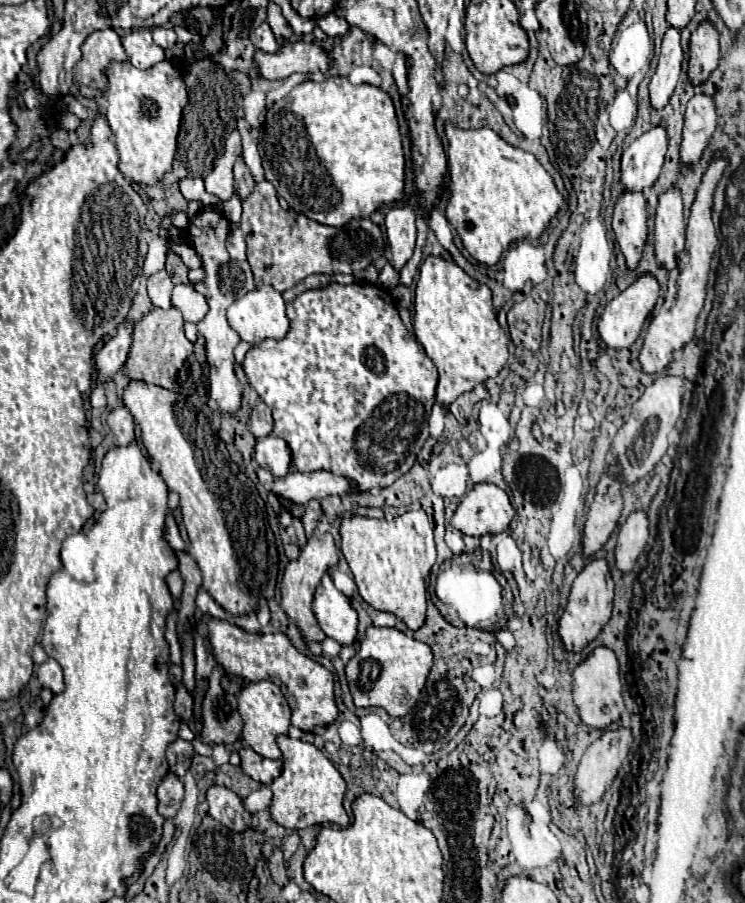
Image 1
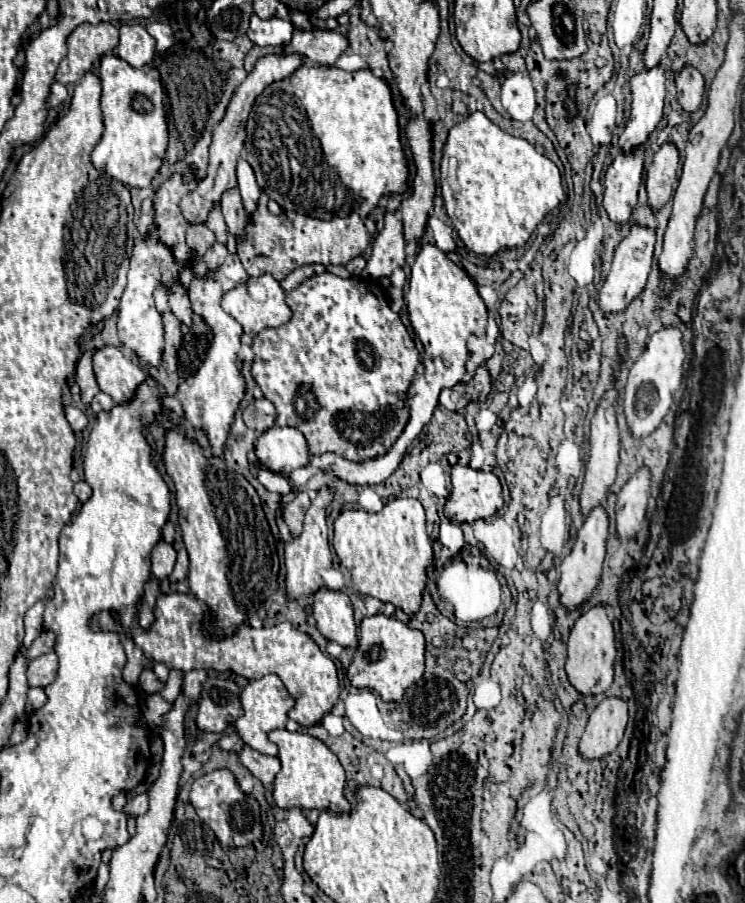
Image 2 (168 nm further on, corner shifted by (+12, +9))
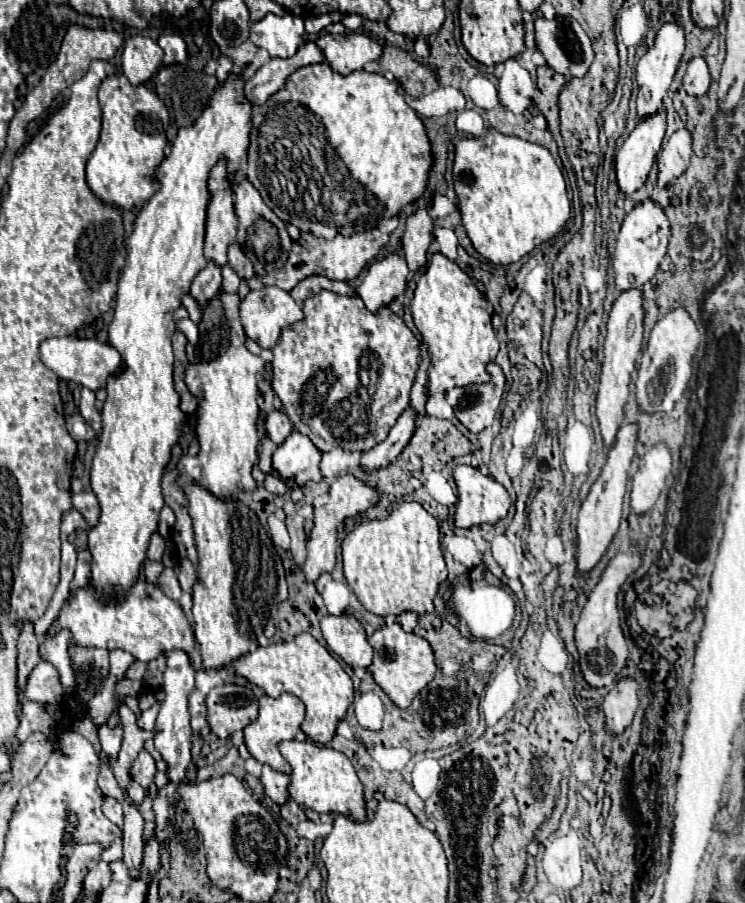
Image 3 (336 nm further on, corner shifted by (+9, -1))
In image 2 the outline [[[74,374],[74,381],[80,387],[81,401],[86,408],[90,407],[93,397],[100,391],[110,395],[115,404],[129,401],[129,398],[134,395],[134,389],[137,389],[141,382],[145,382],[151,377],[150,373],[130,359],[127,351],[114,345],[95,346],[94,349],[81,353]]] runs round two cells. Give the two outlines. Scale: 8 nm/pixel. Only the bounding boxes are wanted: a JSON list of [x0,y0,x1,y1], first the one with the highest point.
[[92,345,150,404],[75,350,100,408]]

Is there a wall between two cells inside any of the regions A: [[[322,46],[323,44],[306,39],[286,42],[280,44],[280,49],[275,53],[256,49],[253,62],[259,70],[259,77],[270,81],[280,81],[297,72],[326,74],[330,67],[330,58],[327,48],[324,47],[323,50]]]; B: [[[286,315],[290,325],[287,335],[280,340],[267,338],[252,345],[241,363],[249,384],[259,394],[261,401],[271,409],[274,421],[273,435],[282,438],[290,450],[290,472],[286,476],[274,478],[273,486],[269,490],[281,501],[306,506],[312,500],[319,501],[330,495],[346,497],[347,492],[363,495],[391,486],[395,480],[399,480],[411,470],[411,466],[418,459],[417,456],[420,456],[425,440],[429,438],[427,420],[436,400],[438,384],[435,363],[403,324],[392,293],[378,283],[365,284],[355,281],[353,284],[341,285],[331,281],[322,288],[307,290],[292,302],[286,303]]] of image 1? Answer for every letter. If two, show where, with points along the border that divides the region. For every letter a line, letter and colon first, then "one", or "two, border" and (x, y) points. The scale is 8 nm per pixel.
A: one
B: two, border (291, 470), (303, 472), (322, 469), (332, 472), (338, 476), (345, 477), (358, 493)

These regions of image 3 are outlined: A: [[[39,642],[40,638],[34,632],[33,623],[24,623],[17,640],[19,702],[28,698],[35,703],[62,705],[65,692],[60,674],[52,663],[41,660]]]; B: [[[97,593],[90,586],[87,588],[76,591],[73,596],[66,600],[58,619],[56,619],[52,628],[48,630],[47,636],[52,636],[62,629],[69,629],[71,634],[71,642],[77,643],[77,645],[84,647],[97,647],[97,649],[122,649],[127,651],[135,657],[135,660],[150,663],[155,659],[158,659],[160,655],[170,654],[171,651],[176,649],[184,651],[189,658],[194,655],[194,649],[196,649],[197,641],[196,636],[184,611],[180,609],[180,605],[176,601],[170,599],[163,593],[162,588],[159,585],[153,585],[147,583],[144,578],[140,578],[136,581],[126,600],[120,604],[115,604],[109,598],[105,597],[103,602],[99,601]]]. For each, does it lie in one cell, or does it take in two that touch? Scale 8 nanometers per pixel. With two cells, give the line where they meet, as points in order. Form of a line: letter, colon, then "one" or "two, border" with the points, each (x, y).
A: two, border (41, 660), (27, 677), (23, 690), (25, 697)
B: one

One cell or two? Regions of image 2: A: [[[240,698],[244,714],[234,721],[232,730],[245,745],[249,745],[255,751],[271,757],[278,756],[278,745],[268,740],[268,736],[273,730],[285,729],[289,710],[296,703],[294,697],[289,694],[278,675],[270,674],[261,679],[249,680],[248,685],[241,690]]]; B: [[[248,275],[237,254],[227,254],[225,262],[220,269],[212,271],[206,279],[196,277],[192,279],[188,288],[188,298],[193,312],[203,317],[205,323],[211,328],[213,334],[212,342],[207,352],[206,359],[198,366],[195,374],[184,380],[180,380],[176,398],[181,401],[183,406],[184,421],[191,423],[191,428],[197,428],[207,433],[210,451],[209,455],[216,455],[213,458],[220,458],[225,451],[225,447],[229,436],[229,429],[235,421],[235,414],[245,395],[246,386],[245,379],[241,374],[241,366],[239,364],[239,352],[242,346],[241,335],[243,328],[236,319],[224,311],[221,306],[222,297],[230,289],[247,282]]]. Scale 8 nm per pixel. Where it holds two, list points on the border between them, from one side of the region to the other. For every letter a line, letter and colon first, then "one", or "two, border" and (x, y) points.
A: one
B: one

